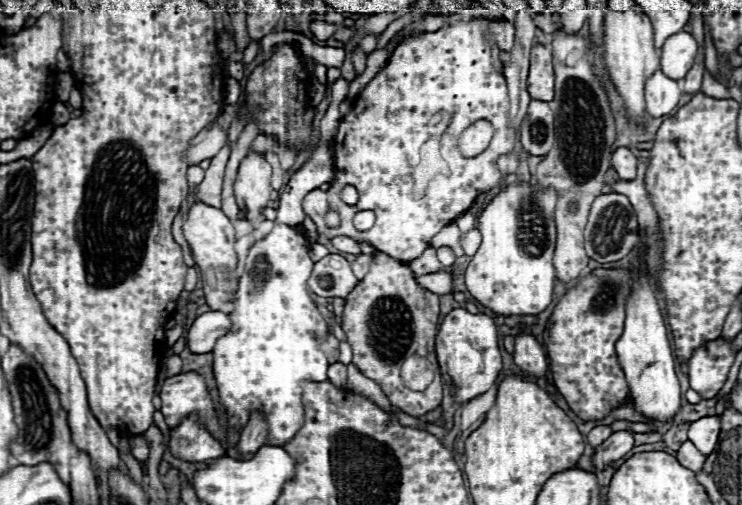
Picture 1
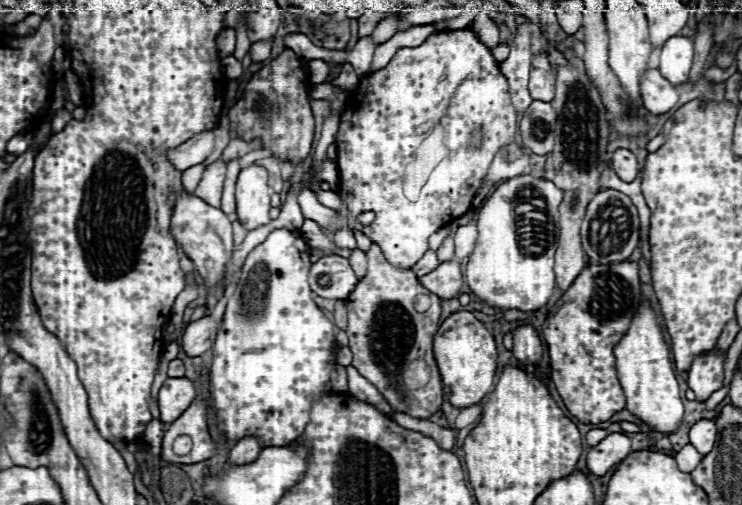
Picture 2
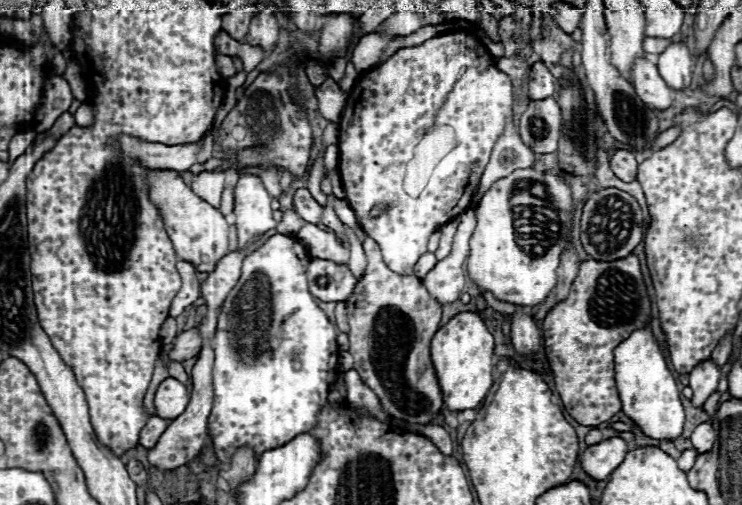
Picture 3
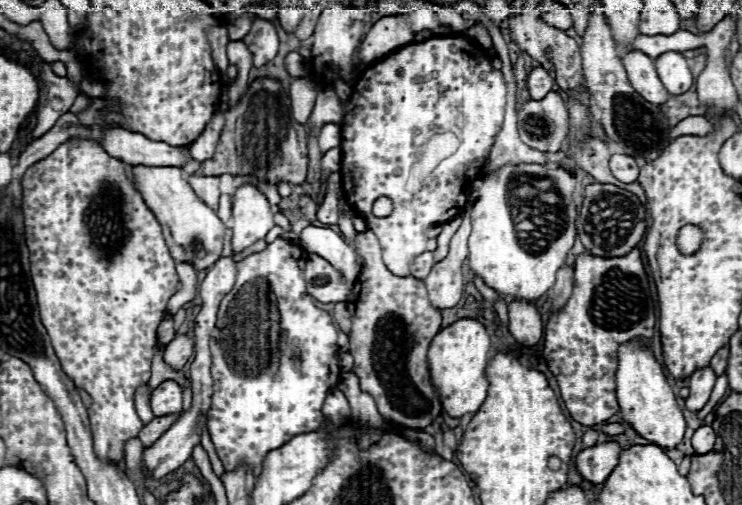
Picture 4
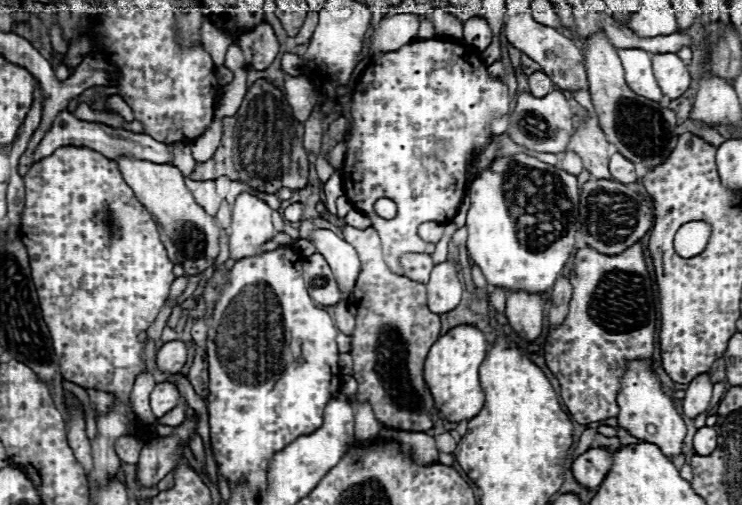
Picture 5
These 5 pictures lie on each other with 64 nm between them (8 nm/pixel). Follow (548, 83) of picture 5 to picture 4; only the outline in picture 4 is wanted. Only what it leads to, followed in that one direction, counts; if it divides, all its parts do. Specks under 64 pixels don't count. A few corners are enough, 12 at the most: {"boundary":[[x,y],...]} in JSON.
{"boundary":[[534,68],[528,76],[532,100],[554,90],[554,78],[544,68]]}

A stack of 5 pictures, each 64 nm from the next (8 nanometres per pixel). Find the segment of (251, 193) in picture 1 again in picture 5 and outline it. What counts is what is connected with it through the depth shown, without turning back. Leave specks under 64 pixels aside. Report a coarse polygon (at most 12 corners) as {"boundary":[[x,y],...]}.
{"boundary":[[252,194],[232,206],[230,258],[264,254],[272,208]]}

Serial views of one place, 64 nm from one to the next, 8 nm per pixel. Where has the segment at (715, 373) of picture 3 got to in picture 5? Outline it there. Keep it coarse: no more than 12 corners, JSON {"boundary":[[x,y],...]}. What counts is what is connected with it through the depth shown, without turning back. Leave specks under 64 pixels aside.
{"boundary":[[708,374],[696,376],[682,398],[682,414],[694,420],[712,398]]}

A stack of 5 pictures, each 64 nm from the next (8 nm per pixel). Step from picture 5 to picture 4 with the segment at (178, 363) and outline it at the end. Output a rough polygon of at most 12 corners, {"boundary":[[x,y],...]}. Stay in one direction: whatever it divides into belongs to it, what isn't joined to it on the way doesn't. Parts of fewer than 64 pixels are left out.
{"boundary":[[178,336],[164,346],[164,362],[182,370],[194,338]]}

